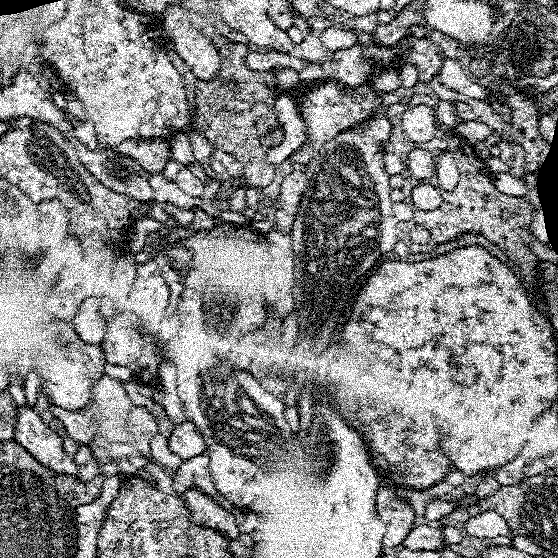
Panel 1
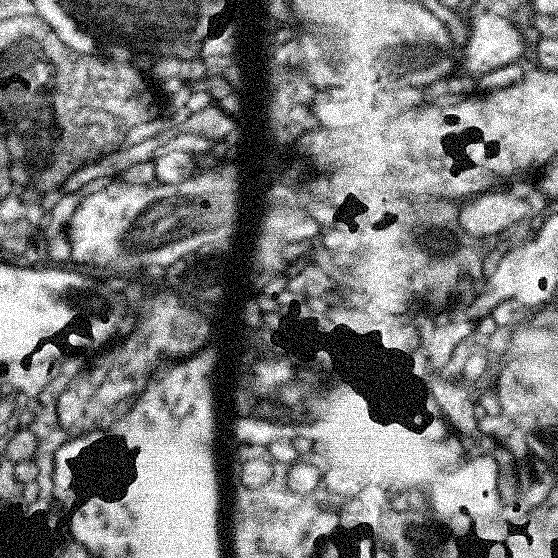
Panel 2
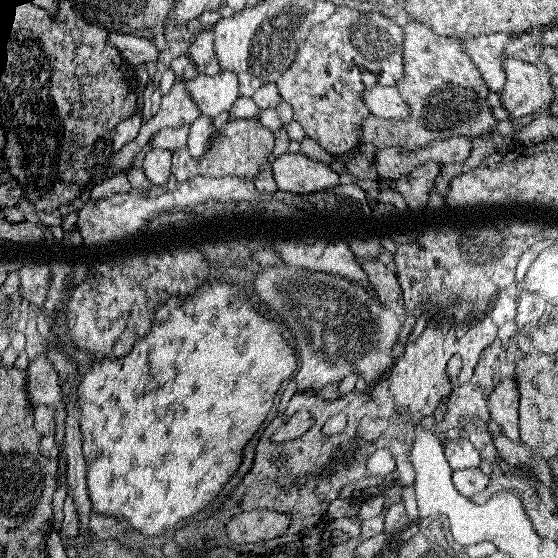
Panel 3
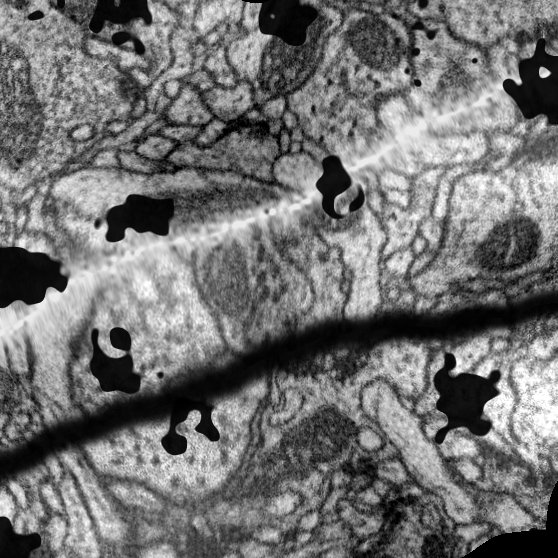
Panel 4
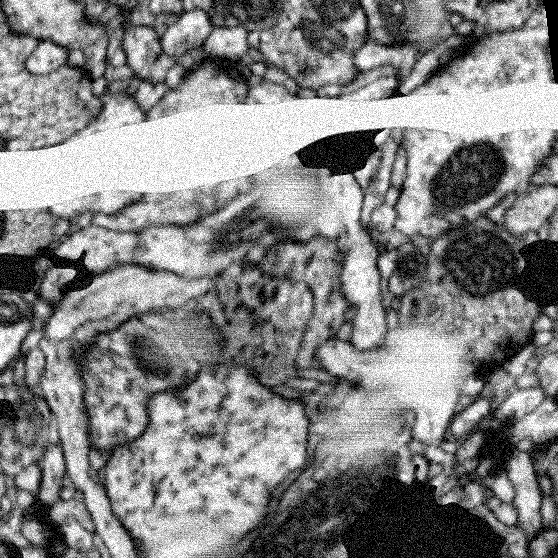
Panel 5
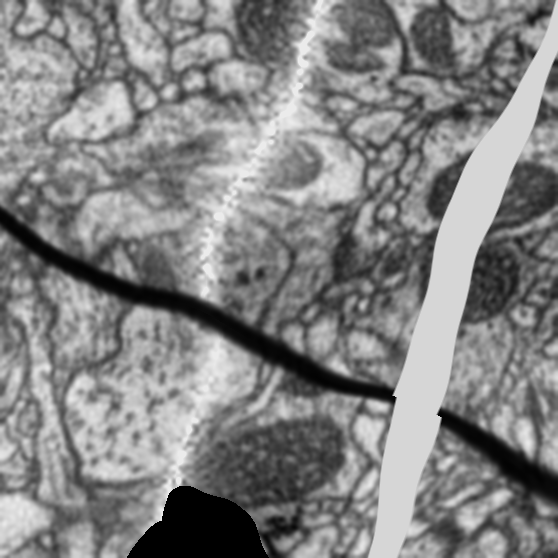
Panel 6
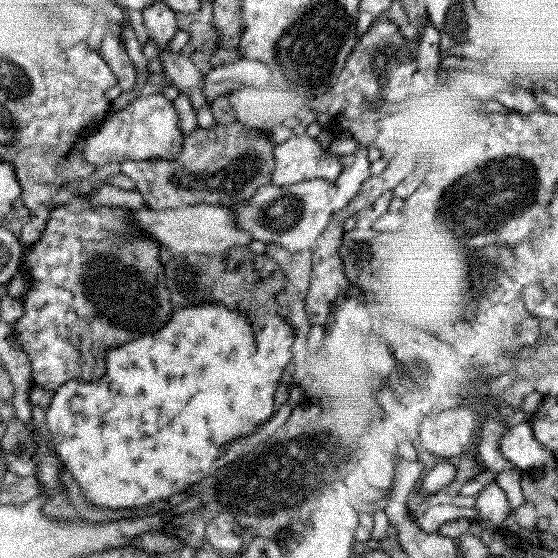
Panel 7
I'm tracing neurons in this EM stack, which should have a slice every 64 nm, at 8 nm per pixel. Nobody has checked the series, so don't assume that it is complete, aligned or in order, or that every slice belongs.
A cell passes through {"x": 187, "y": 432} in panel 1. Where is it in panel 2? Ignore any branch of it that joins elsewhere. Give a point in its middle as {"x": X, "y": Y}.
{"x": 174, "y": 168}

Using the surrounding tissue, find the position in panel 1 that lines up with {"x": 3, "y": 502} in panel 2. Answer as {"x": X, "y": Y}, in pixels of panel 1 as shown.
{"x": 525, "y": 502}

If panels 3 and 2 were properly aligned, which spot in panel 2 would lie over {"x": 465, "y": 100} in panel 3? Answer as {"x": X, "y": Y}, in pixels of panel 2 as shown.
{"x": 430, "y": 51}

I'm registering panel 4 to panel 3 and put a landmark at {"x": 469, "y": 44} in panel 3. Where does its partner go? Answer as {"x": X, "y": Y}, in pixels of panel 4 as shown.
{"x": 477, "y": 46}

